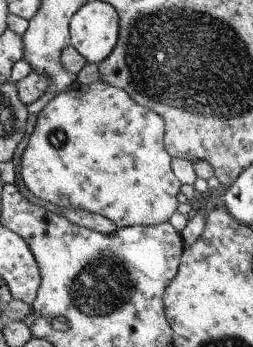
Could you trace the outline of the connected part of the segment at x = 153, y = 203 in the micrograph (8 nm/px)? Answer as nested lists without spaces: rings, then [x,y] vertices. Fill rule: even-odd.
[[[74,82],[66,90],[59,92],[52,97],[35,116],[36,121],[28,137],[28,142],[22,155],[20,155],[20,179],[24,187],[42,201],[48,201],[56,207],[64,207],[64,209],[80,209],[82,211],[98,214],[114,223],[116,228],[125,226],[154,226],[159,223],[166,222],[175,211],[178,201],[176,201],[176,193],[179,192],[181,183],[174,177],[170,169],[171,157],[163,146],[164,122],[154,111],[140,107],[138,103],[134,103],[124,91],[108,85],[107,83],[94,82],[88,85]]]

